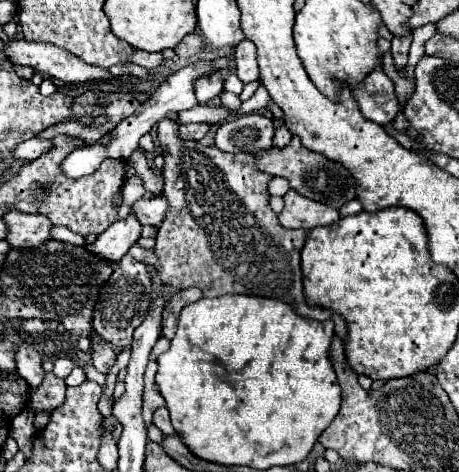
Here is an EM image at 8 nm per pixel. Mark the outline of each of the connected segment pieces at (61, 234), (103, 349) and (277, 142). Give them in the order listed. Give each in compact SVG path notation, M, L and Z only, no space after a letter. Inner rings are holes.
M54 226L54 228L52 228L52 236L54 236L56 240L62 240L62 242L68 242L68 244L74 244L74 246L84 246L84 244L86 244L86 238L84 238L84 236L74 234L72 230L60 228L60 226Z
M98 344L98 348L94 350L92 360L94 360L94 368L96 368L96 370L100 370L102 374L108 374L108 370L110 370L110 368L114 366L114 362L116 362L116 354L114 354L114 350L110 350L106 344Z
M272 118L272 122L274 122L274 146L278 146L278 148L284 148L284 146L290 142L290 138L292 138L292 132L286 128L286 124L284 124L282 120L278 120L278 118Z

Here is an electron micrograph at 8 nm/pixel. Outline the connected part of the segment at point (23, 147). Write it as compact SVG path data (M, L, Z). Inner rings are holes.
M30 138L30 140L26 140L26 142L22 142L22 144L16 146L14 158L16 158L16 160L36 160L36 158L40 158L42 154L46 154L50 148L52 148L52 142L50 142L50 140Z

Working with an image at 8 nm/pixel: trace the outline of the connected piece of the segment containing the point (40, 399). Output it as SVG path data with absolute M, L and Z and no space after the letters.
M46 372L42 386L30 394L30 406L34 408L34 412L42 412L42 410L54 410L64 402L64 390L66 384L62 378L56 378L54 372Z

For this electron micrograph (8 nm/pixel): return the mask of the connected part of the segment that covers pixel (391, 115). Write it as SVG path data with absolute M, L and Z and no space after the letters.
M381 62L374 70L374 74L370 74L366 78L366 82L362 82L354 90L354 96L360 104L362 114L368 120L374 120L382 126L392 122L396 118L396 114L402 110L402 106L396 98L392 80L384 74Z

